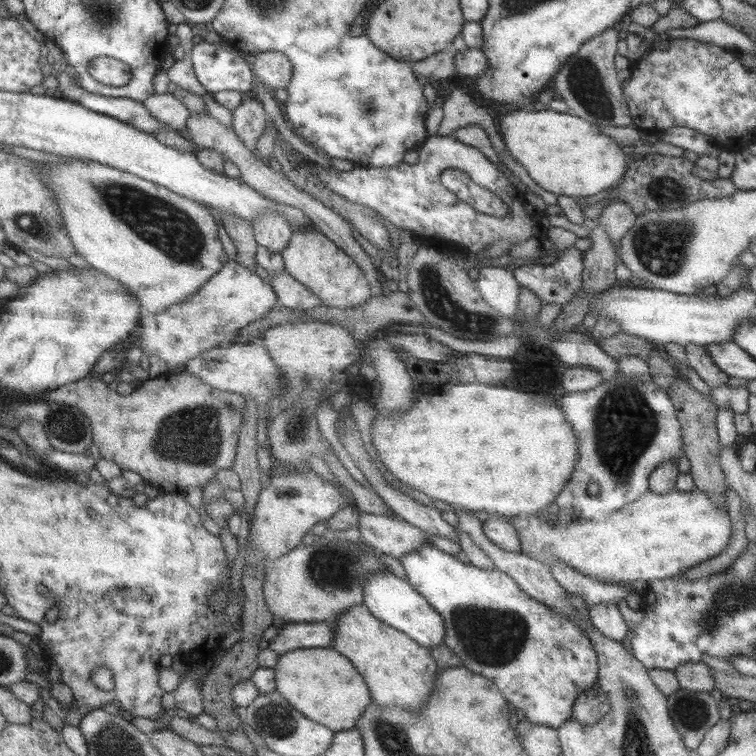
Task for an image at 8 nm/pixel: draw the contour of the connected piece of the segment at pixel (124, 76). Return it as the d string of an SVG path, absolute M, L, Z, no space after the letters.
M114 57L95 58L90 65L91 73L104 84L117 87L130 86L134 78L132 66Z

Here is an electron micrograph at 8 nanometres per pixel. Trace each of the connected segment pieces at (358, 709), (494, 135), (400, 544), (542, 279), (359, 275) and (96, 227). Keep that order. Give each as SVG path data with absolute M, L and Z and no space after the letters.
M332 647L299 648L282 655L275 668L279 692L315 722L337 733L353 730L373 702L370 684L354 662Z
M460 87L453 88L442 109L443 119L437 135L453 136L460 127L480 126L487 133L493 148L509 154L502 133L499 132L499 125L495 121L495 114L475 104L467 91Z
M361 511L359 530L361 538L372 548L398 559L424 543L430 543L424 530L386 515Z
M578 248L566 249L548 266L534 262L513 271L520 283L536 293L545 303L565 305L583 286L583 252Z
M308 229L296 233L290 247L284 251L287 270L325 300L326 306L334 308L358 308L372 297L369 275L360 263L347 254L332 238L321 230Z
M75 159L73 161L65 162L40 162L41 172L43 172L44 179L48 183L48 187L56 193L56 199L60 202L62 207L62 217L66 221L66 229L68 229L70 236L74 238L74 243L78 247L78 253L88 263L96 269L106 272L110 276L117 278L123 282L129 289L132 289L139 297L143 304L143 312L148 314L162 314L164 310L169 309L172 305L180 305L183 302L189 301L196 293L204 288L205 284L212 278L216 277L225 265L228 265L231 260L228 258L228 252L224 251L224 244L220 240L220 226L216 216L202 205L202 202L196 202L188 199L180 194L168 189L166 186L161 186L149 179L141 178L137 174L120 170L118 167L108 166L96 161L80 161Z

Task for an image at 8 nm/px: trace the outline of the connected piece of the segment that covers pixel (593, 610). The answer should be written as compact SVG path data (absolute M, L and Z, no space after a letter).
M595 604L589 608L589 620L598 632L618 642L628 638L628 627L616 604Z

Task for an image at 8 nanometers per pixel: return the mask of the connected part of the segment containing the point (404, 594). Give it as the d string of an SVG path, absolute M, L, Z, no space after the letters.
M382 571L367 578L365 591L367 595L364 604L382 622L410 635L410 638L425 647L438 646L444 642L445 626L442 615L434 610L429 599L408 581L399 578L394 573Z

